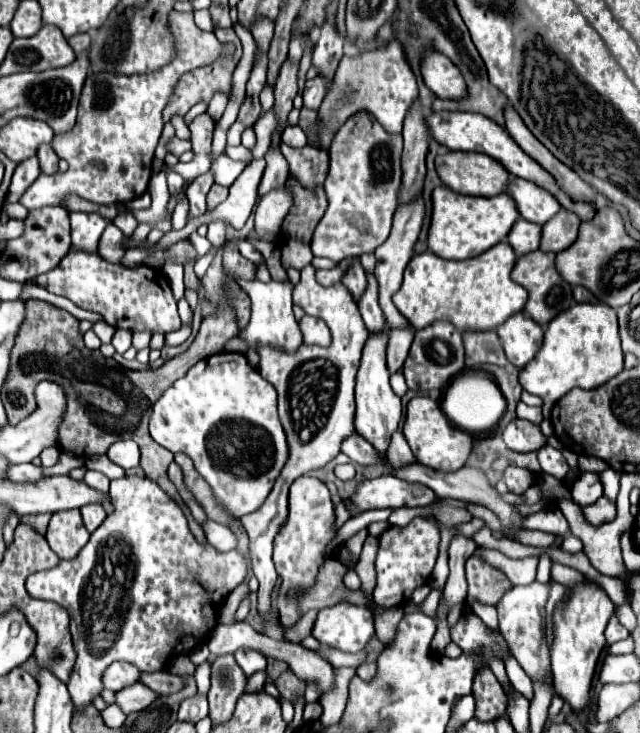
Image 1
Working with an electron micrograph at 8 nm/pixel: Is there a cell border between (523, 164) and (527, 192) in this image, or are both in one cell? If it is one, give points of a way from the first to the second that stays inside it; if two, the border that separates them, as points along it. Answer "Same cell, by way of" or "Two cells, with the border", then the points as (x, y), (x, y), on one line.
Two cells, with the border (511, 177), (521, 177), (521, 179), (532, 181), (535, 185), (546, 189), (557, 199), (562, 208)

